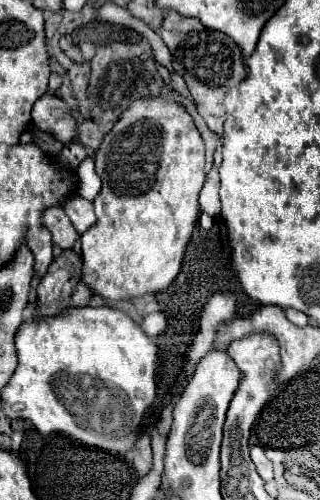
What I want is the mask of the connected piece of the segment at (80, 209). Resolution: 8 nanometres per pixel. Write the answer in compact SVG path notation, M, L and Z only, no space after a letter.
M71 193L65 201L63 201L63 209L67 213L67 217L71 219L73 227L83 233L87 227L91 227L95 223L95 213L93 213L93 203L83 199L79 193Z

